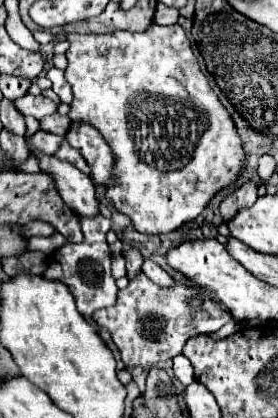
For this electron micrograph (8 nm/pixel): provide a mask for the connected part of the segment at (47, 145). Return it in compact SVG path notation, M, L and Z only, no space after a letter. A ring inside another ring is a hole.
M37 131L35 135L31 135L27 139L27 147L31 153L45 153L45 155L53 155L59 147L59 143L63 141L63 137L47 133L47 131Z

